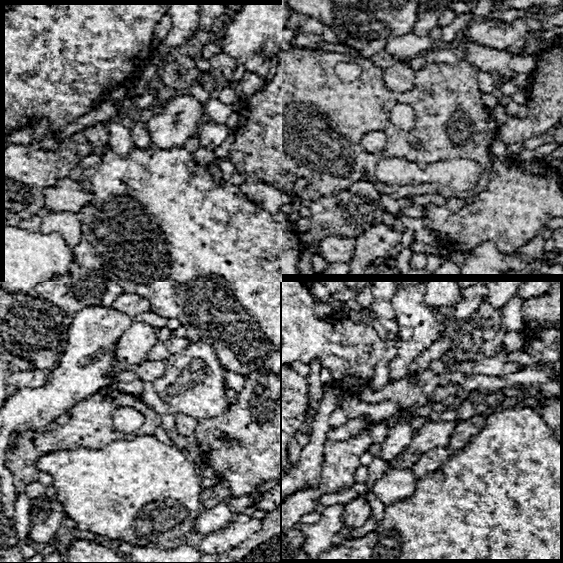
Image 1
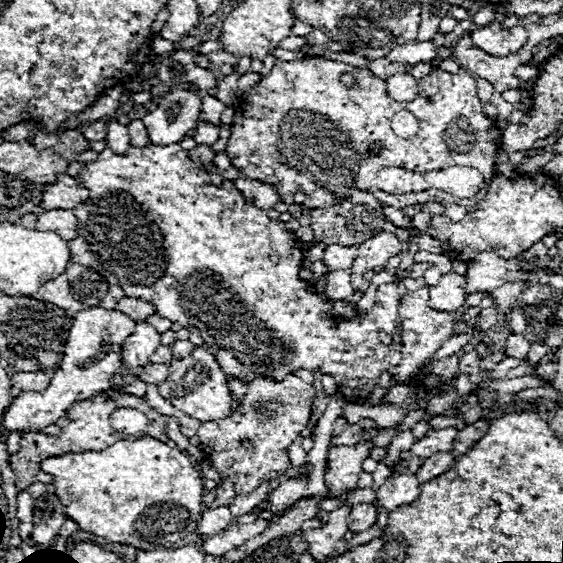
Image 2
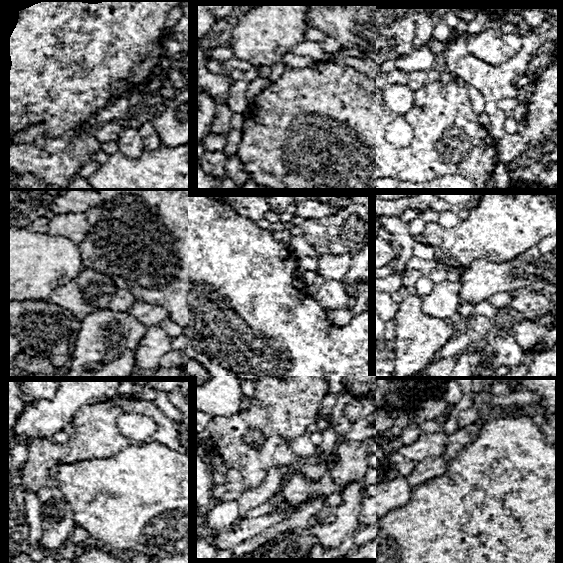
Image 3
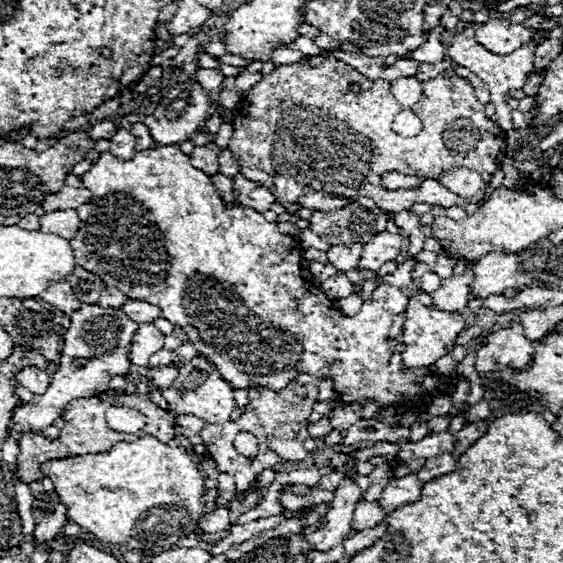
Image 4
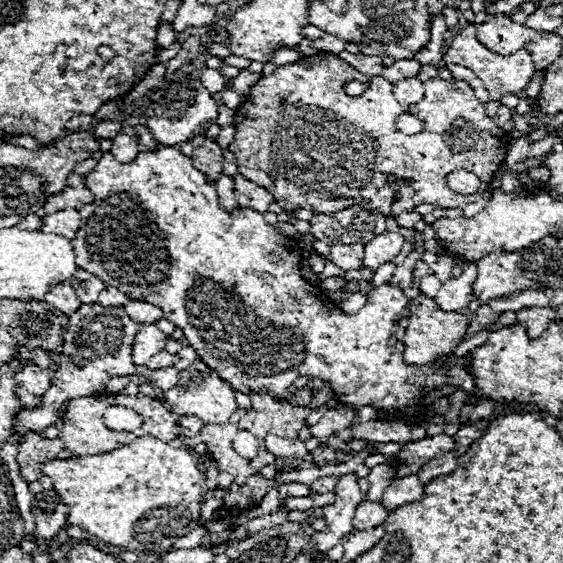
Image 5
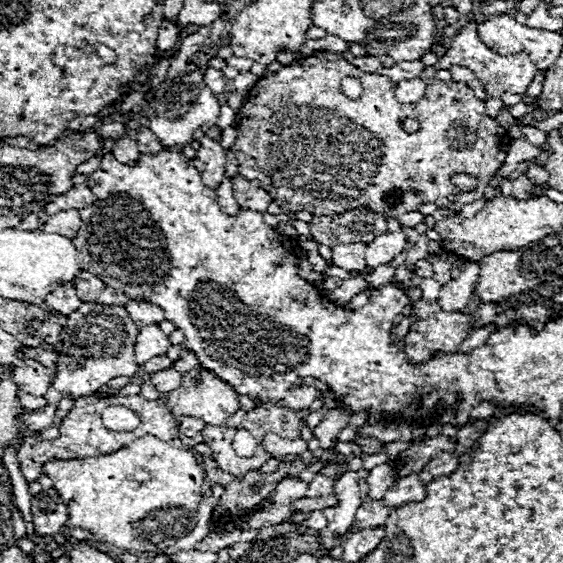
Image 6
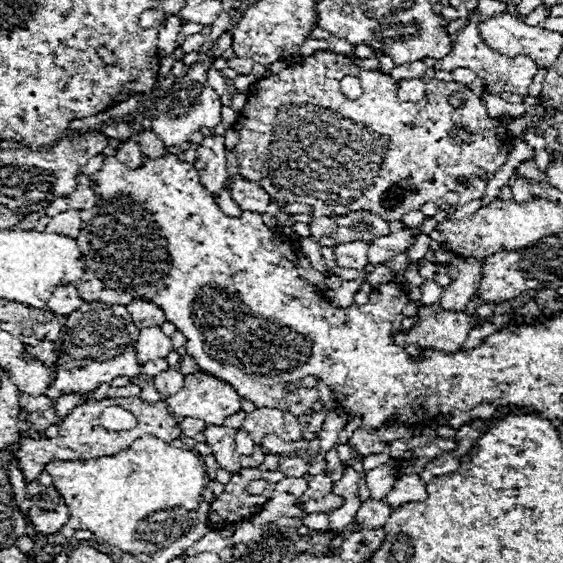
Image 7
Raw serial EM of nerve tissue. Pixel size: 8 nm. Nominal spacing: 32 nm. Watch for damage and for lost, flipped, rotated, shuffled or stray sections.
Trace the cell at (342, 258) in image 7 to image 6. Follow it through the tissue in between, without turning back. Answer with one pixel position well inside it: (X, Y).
(350, 256)

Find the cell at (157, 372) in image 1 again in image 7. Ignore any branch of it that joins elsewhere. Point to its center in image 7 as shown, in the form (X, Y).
(171, 382)

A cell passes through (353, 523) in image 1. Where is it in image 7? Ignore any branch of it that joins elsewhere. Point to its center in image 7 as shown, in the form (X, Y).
(373, 514)

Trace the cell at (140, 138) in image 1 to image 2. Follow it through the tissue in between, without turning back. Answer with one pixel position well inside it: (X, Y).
(139, 134)

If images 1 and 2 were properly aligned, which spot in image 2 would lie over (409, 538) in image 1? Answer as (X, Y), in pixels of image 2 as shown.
(413, 543)

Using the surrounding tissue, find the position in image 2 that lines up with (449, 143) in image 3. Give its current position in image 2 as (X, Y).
(455, 134)

